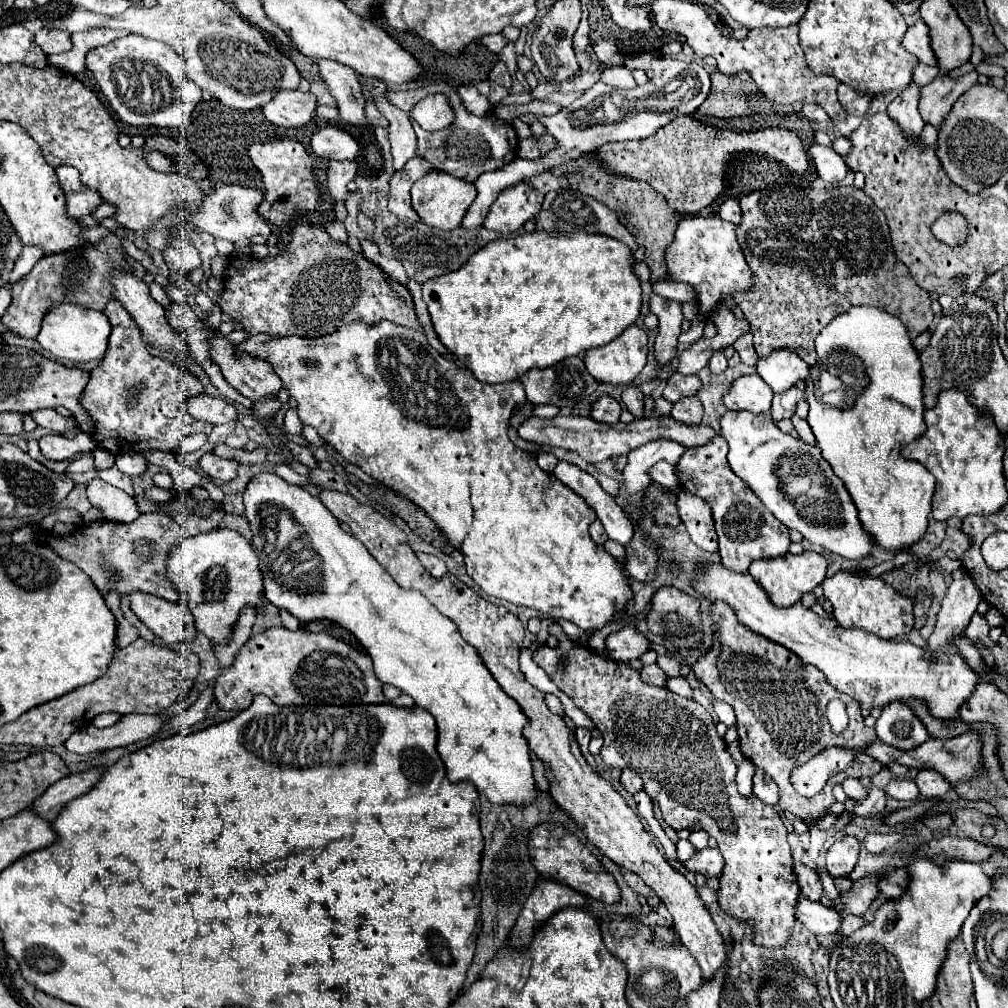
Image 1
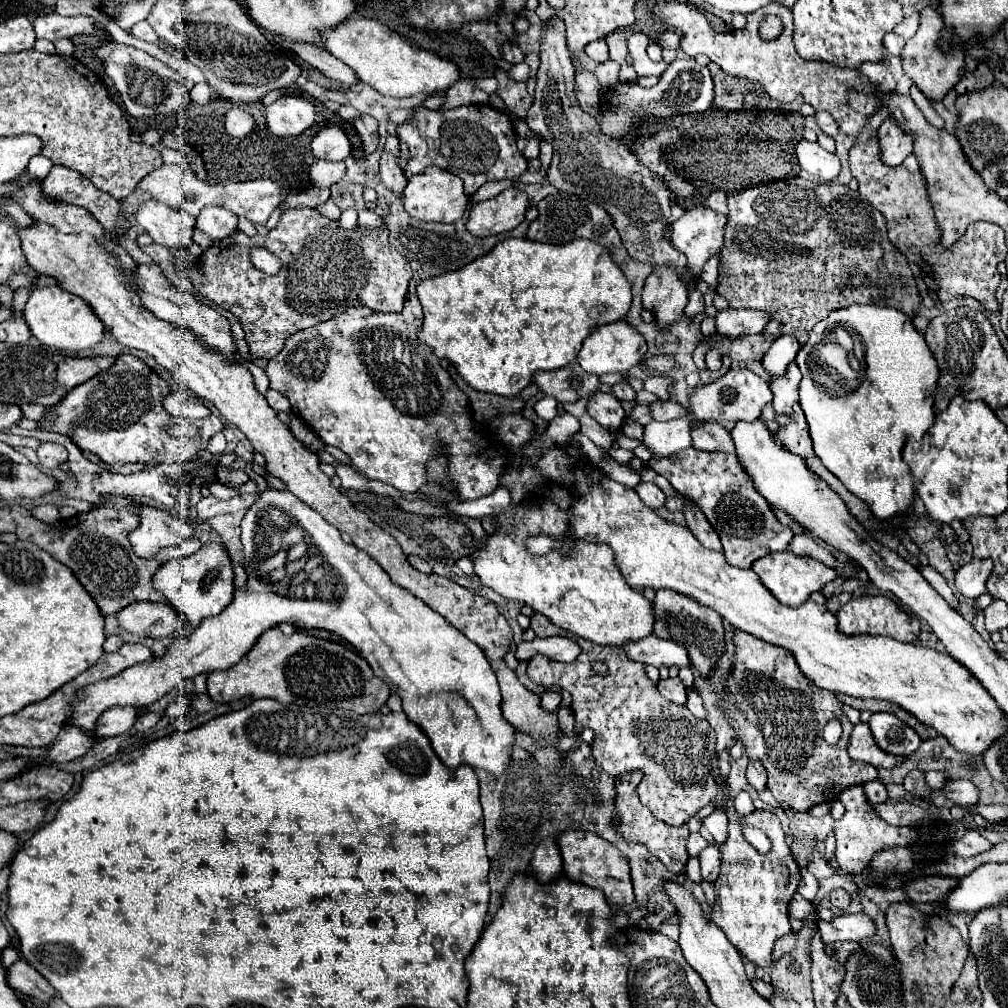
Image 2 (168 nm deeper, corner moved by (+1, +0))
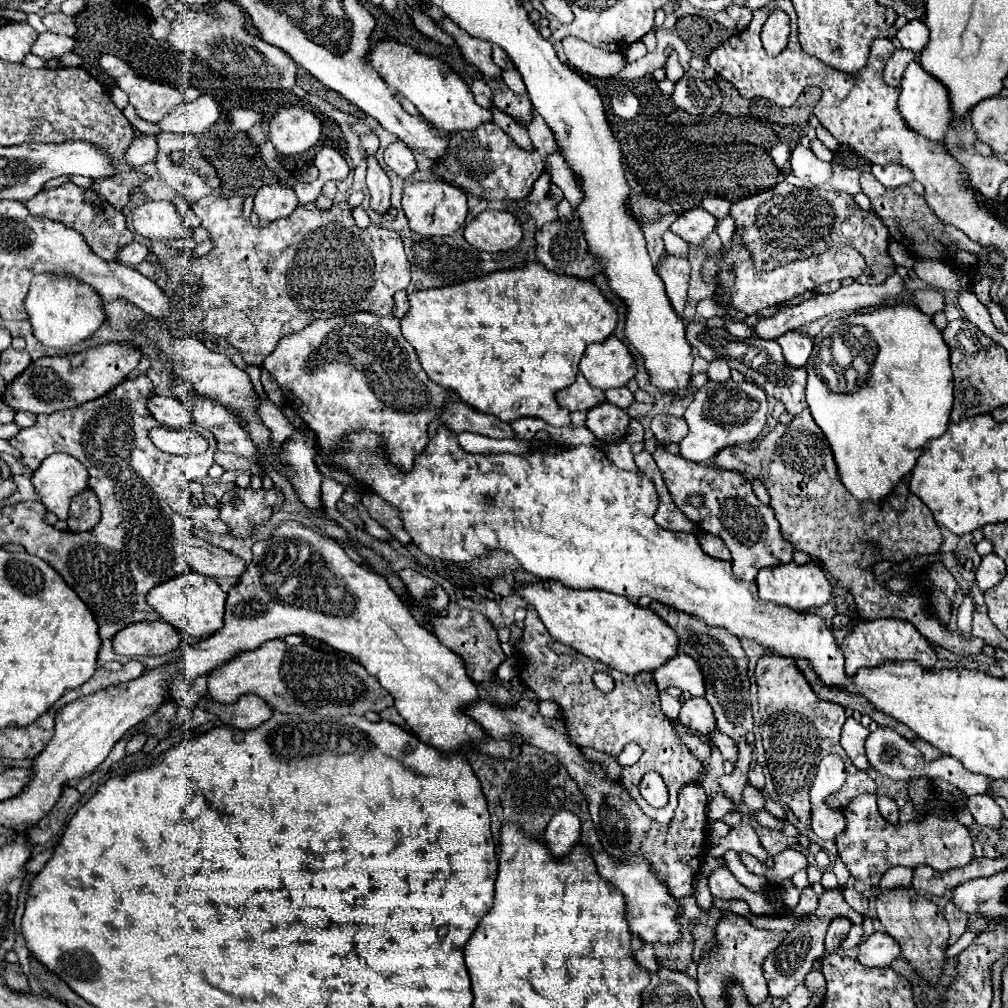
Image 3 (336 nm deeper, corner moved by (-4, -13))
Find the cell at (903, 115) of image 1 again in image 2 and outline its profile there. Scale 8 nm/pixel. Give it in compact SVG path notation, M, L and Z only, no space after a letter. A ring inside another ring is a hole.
M887 117L879 127L881 139L881 159L883 163L895 167L905 161L907 155L913 153L913 139L907 135L893 117Z

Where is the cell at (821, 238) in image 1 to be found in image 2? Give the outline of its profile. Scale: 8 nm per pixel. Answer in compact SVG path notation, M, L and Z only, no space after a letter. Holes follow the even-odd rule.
M789 177L779 183L731 193L727 205L729 221L725 227L725 249L721 253L725 265L719 275L717 293L729 301L731 309L759 309L769 313L771 321L761 331L765 337L791 335L805 347L815 323L823 321L831 311L853 303L893 307L911 319L917 315L923 301L917 279L901 251L889 243L885 217L871 207L859 191L851 191L847 185L821 185L803 177ZM855 269L863 269L867 285L863 289L841 289Z

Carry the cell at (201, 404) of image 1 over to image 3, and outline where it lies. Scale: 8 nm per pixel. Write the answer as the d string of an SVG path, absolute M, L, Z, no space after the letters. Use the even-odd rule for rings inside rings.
M152 396L148 400L148 412L158 420L162 426L170 428L188 428L192 424L192 416L184 404L176 398L164 398L164 396Z

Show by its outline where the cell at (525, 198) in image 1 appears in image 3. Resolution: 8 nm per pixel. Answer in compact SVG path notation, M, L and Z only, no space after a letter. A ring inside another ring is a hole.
M484 210L466 224L464 240L484 252L506 252L522 240L522 226L506 210Z

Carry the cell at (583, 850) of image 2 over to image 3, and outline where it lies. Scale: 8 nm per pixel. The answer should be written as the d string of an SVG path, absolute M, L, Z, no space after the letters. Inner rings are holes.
M602 852L602 854L594 854L594 862L598 868L598 874L604 880L612 882L618 890L622 890L622 894L626 898L628 924L632 928L632 934L636 934L644 944L656 944L656 942L672 944L672 942L680 940L682 932L676 922L676 916L680 914L680 906L674 900L674 896L670 894L664 880L656 878L650 862L646 858L622 862L622 860L616 860L610 854Z

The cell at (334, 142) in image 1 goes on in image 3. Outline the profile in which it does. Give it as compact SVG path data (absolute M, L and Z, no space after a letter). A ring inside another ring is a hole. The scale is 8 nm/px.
M324 146L316 152L314 164L320 170L322 180L344 180L350 170L344 156L338 150L328 148L328 146Z

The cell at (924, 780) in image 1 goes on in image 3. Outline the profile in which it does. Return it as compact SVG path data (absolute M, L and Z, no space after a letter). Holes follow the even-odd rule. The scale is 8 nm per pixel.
M986 794L970 796L968 798L968 810L980 826L988 826L994 830L1002 828L1002 822L1004 822L1002 808L992 798L988 798Z

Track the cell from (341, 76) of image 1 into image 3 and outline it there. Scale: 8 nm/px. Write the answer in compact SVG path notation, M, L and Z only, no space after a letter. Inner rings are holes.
M374 156L368 158L366 180L368 180L368 190L370 190L370 208L380 216L388 214L388 210L392 208L392 204L390 204L390 180L388 180L386 172L378 166Z

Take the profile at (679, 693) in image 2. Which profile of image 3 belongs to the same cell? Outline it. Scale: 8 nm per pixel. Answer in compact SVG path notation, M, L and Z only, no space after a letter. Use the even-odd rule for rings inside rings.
M690 698L682 704L680 720L690 730L700 732L704 738L710 740L710 734L716 730L716 718L712 712L712 706L706 698Z

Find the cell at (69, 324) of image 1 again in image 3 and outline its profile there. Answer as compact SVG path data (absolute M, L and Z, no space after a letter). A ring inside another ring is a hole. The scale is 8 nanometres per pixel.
M44 272L44 274L34 276L24 306L30 316L34 336L44 346L52 346L52 348L68 350L68 348L76 346L78 342L96 334L96 330L104 322L102 298L96 288L92 288L90 284L80 282L76 278L58 276L52 272Z

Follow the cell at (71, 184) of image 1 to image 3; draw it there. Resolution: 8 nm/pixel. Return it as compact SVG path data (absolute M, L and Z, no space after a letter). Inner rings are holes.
M72 182L62 184L58 188L50 188L50 190L42 190L38 192L34 198L30 198L26 202L26 208L32 216L44 216L56 222L62 222L74 230L78 230L88 246L92 248L92 252L104 260L114 260L114 254L124 246L130 244L134 240L134 234L128 230L126 226L126 216L112 208L104 198L100 198L94 190L84 190Z

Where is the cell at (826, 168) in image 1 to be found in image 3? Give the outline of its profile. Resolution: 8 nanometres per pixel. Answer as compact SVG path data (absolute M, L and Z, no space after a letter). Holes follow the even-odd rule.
M800 144L790 154L790 168L796 178L812 184L822 184L832 176L832 164L818 160L810 148Z

